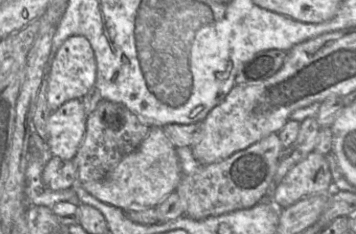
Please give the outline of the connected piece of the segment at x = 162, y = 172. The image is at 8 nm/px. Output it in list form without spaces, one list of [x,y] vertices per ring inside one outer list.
[[[150,127],[139,147],[123,157],[105,178],[85,182],[82,187],[99,201],[122,210],[156,207],[166,196],[176,190],[181,177],[176,147],[161,127]]]

